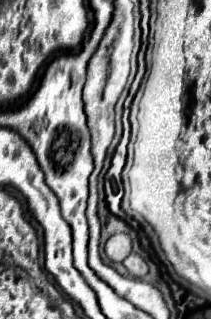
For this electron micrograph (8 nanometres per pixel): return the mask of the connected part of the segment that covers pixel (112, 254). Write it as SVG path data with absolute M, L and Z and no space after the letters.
M118 232L118 234L112 234L106 242L106 256L112 260L112 262L122 262L130 252L132 252L132 240L128 234L124 232Z

